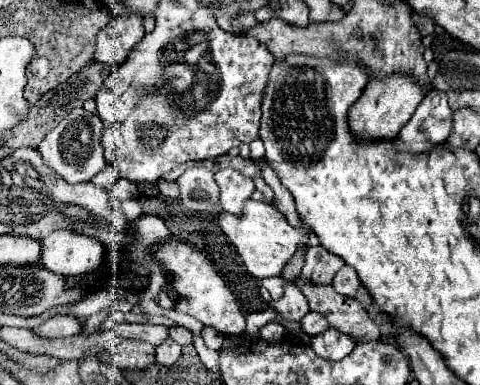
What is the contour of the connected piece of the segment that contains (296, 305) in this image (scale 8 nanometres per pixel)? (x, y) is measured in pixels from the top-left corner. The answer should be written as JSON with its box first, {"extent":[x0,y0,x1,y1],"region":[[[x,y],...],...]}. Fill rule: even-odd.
{"extent":[269,282,310,322],"region":[[[288,282],[284,296],[280,300],[271,301],[269,307],[280,316],[280,320],[294,318],[296,322],[300,322],[302,316],[306,316],[310,312],[306,296],[302,296],[302,292],[296,288],[294,282]]]}

